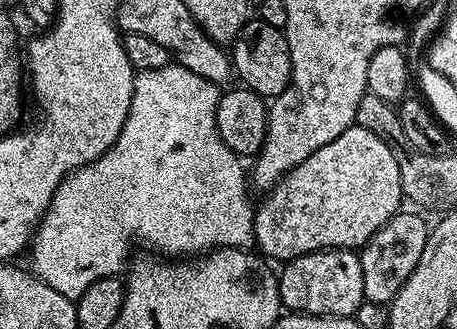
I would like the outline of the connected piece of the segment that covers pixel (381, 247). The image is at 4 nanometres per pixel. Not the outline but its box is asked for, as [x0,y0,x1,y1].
[360,211,431,305]

